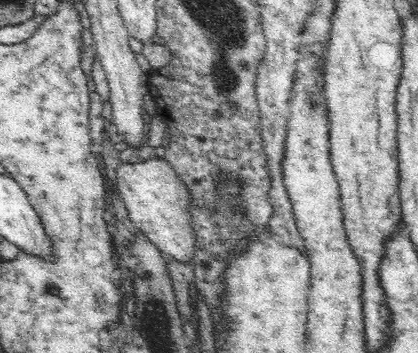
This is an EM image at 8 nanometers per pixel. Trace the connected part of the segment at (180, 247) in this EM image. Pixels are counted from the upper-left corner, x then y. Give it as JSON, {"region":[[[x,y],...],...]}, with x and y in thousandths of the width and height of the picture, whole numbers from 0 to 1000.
{"region":[[[392,450],[342,456],[342,462],[292,462],[278,476],[280,533],[309,595],[309,618],[321,643],[352,669],[409,731],[459,739],[467,717],[467,674],[452,640],[452,586],[467,575],[462,544],[447,533]]]}

